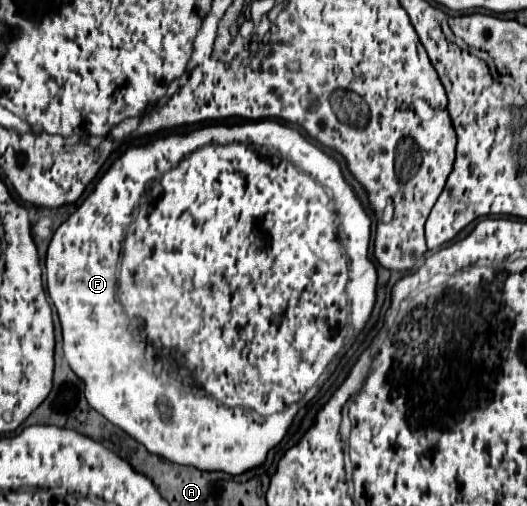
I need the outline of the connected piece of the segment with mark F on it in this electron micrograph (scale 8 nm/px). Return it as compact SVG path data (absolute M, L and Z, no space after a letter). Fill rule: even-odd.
M267 118L267 120L259 120L259 122L237 124L237 126L213 124L213 126L205 126L205 128L199 128L199 130L191 130L191 132L187 132L187 134L169 134L169 136L153 138L153 140L149 140L149 142L145 142L145 144L131 144L131 148L125 150L123 156L117 158L117 160L113 162L113 166L109 166L109 170L99 178L99 182L95 184L93 192L85 198L85 202L83 202L83 204L81 204L81 206L79 206L79 208L59 226L59 228L57 228L57 232L53 234L51 244L49 244L47 262L45 262L47 276L49 276L47 290L49 290L49 296L51 296L53 304L55 304L55 308L57 308L59 322L61 322L61 328L63 328L63 352L65 352L65 360L69 362L71 370L83 380L83 384L85 384L85 398L87 398L89 406L91 406L95 412L99 412L101 416L105 416L111 424L115 424L115 426L119 426L123 432L127 432L131 438L135 438L137 442L141 442L151 454L157 454L157 456L161 456L161 458L167 458L167 460L171 460L171 462L177 462L177 464L183 464L183 466L193 466L193 468L203 470L203 472L227 472L227 474L231 474L231 476L239 476L239 474L243 474L243 472L247 472L247 470L253 470L253 468L259 468L259 466L265 464L267 452L269 452L273 446L277 446L277 444L285 438L285 434L287 434L291 422L293 422L295 415L300 409L300 406L295 402L299 402L299 400L305 396L307 390L311 391L312 396L318 394L322 383L329 378L337 367L338 363L336 363L335 354L343 348L345 338L346 344L349 343L350 345L353 345L357 335L366 325L365 322L369 320L369 316L371 316L371 312L373 312L373 306L375 306L375 300L377 300L377 268L375 268L373 260L369 258L369 240L371 240L371 216L367 214L365 206L363 206L361 200L357 198L357 194L355 194L355 190L351 188L351 184L347 184L347 180L345 180L345 176L343 176L343 170L341 170L341 164L339 164L331 154L327 154L325 150L321 150L317 144L313 144L309 138L305 138L297 128L291 128L291 126L287 126L287 124L281 124L281 122L275 122L275 120L269 120ZM321 184L327 184L327 192L331 192L331 196L335 196L335 202L329 198L329 194L325 192L325 188L323 188ZM347 256L351 256L351 284L347 284L347 282L349 282L349 258L347 258ZM347 292L349 292L349 296L351 296L351 320L349 320L349 322L347 322L347 314L349 314ZM129 330L131 330L131 336L137 338L137 346L141 346L141 356L123 356L123 340L129 340Z

